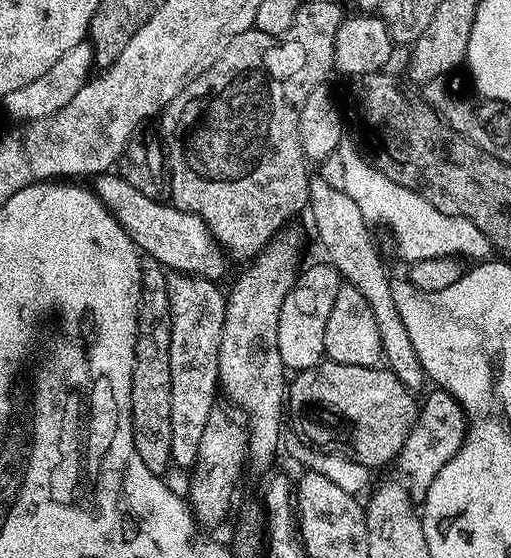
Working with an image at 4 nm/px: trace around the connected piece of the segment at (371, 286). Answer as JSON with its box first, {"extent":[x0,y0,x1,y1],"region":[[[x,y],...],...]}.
{"extent":[310,178,425,390],"region":[[[315,178],[311,180],[310,212],[311,220],[315,223],[315,232],[327,251],[326,259],[346,283],[365,294],[365,300],[373,310],[373,318],[377,318],[377,334],[381,334],[386,367],[395,372],[397,378],[401,378],[406,388],[419,390],[425,384],[425,371],[417,350],[413,348],[413,342],[409,340],[409,330],[405,328],[405,322],[401,320],[401,314],[393,304],[392,277],[387,276],[387,268],[375,249],[374,238],[371,237],[372,229],[357,207],[357,202],[353,202],[353,198],[349,198],[349,194],[340,185]]]}

